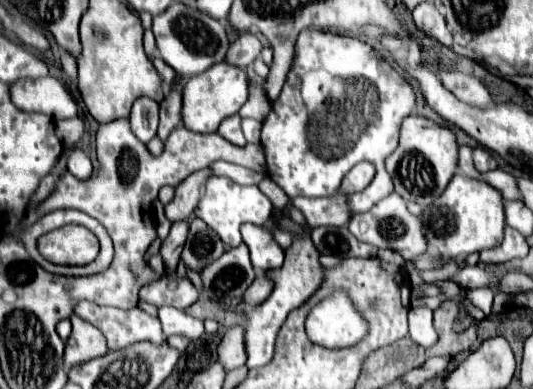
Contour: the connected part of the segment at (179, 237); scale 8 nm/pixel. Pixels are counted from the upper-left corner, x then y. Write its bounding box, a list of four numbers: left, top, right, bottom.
[161,219,189,271]

